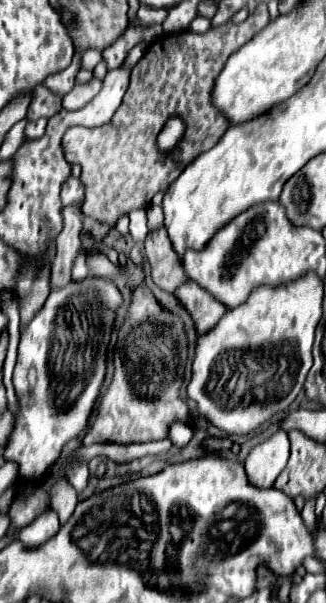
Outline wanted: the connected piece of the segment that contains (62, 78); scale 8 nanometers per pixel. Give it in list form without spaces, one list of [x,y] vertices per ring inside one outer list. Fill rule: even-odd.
[[[75,55],[75,61],[73,61],[67,69],[49,75],[49,77],[43,81],[43,85],[45,85],[47,89],[51,89],[53,93],[65,95],[65,93],[67,93],[69,89],[73,89],[73,85],[75,85],[75,75],[77,75],[77,71],[79,71],[79,59],[81,59],[81,55]]]

